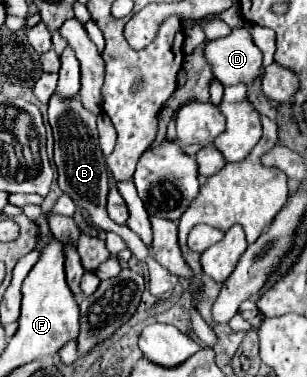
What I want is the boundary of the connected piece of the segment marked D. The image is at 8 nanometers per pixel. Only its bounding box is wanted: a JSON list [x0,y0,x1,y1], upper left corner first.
[203,28,261,86]

